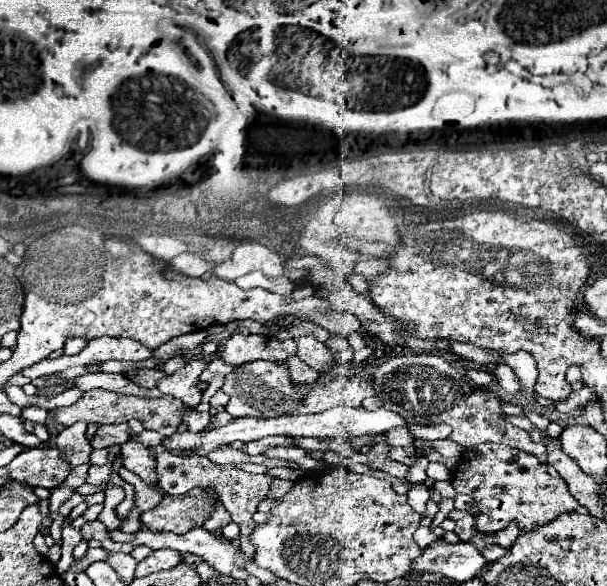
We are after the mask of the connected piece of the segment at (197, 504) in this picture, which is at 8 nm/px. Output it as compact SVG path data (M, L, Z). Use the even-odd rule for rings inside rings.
M194 488L184 496L164 496L162 502L140 516L142 528L152 532L186 534L202 526L214 514L216 498L204 488Z

